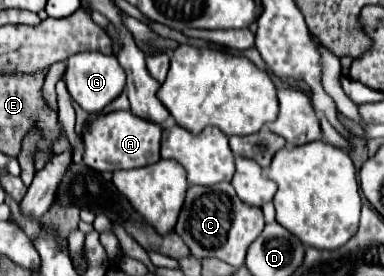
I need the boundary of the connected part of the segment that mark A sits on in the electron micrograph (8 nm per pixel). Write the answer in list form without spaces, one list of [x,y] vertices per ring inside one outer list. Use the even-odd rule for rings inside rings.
[[[114,111],[94,119],[82,135],[84,141],[84,163],[94,171],[118,171],[134,169],[156,163],[160,159],[160,137],[162,127],[150,121],[144,121],[130,111]]]

